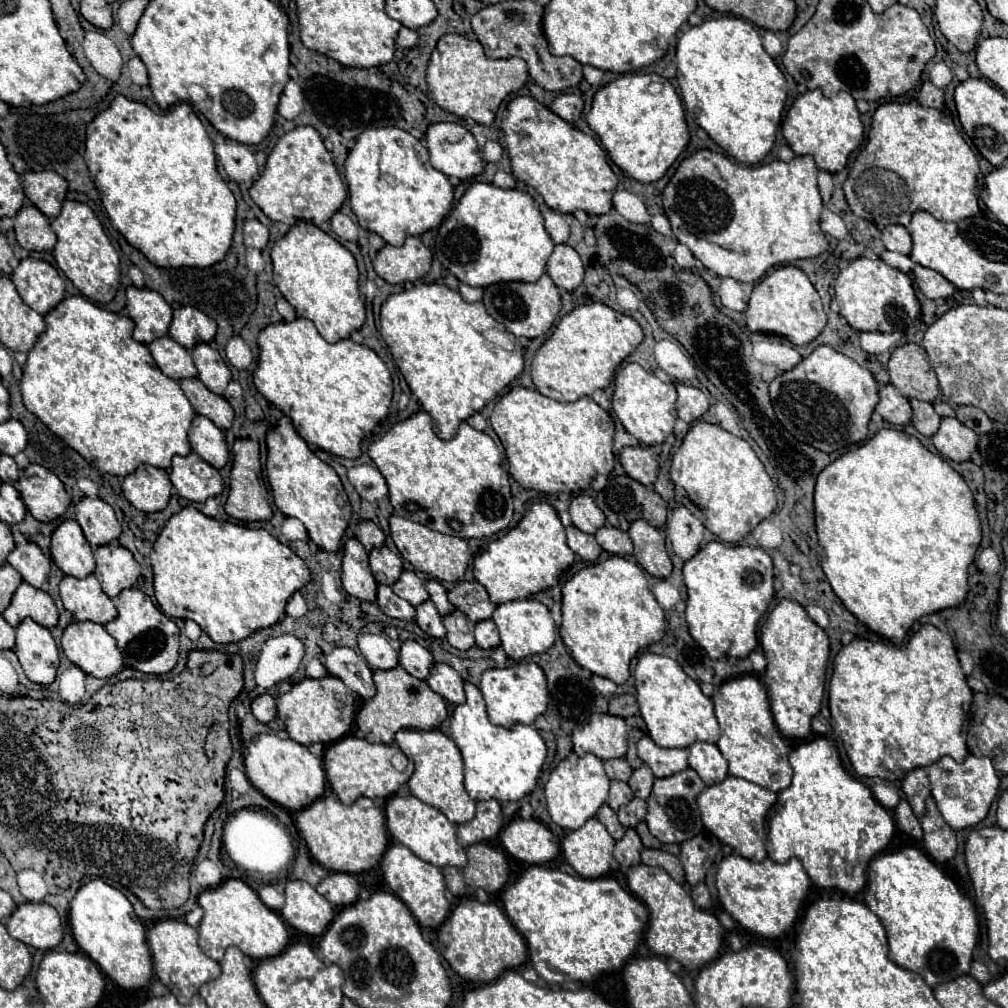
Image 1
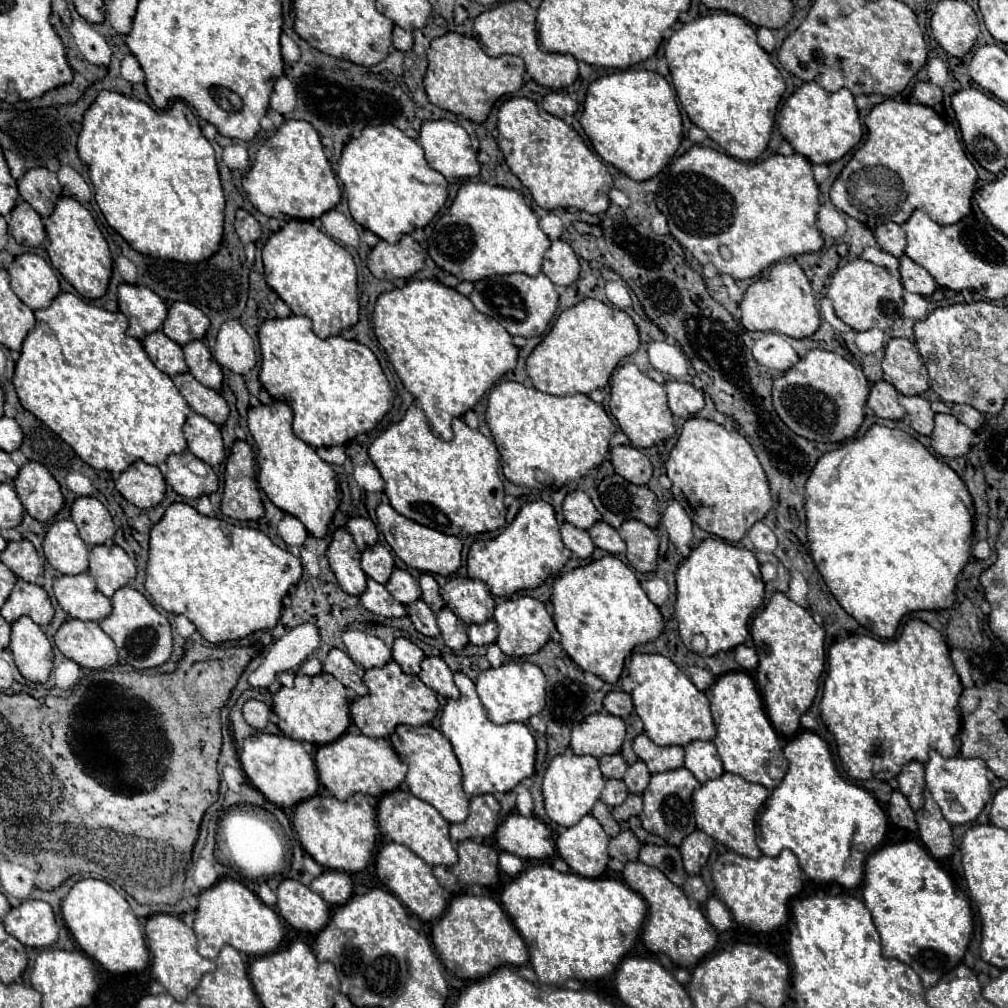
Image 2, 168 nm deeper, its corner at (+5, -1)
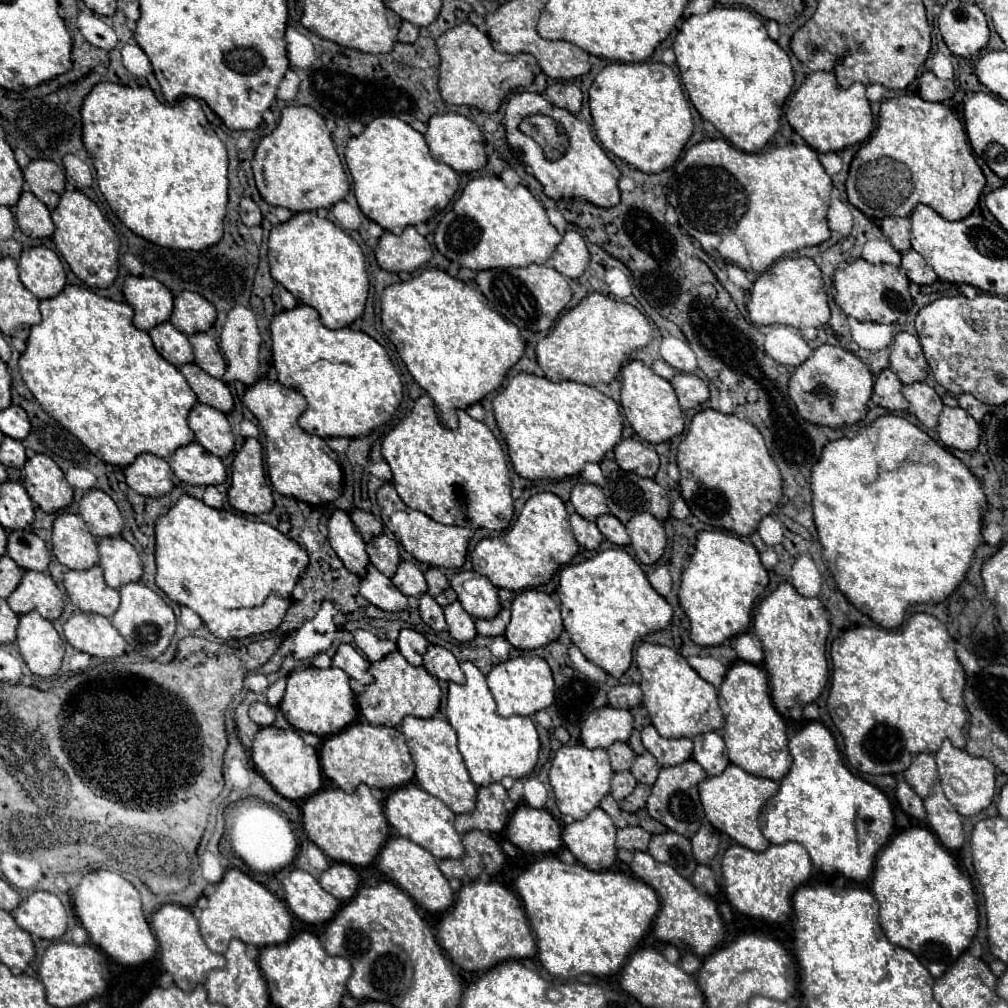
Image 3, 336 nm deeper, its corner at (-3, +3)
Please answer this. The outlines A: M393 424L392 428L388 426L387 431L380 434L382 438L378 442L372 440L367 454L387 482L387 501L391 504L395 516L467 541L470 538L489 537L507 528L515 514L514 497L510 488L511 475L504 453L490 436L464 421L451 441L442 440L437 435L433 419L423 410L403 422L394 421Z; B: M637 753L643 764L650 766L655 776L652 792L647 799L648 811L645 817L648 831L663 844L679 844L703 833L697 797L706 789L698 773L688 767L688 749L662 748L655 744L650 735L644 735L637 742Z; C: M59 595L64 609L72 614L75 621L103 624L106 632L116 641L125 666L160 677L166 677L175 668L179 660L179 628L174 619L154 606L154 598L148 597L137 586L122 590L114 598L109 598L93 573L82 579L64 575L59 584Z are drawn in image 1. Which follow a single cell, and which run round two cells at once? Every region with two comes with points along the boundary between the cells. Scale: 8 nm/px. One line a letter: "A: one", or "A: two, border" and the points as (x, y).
A: one
B: two, border (688, 767), (676, 773), (655, 779)
C: two, border (111, 598), (116, 614), (112, 619), (103, 624)

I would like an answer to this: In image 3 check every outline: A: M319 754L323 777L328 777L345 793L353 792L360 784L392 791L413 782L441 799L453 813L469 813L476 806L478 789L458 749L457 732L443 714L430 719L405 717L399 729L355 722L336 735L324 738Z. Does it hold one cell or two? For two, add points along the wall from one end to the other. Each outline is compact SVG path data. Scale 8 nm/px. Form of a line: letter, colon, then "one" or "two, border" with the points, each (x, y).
A: two, border (399, 729), (413, 762), (413, 776), (409, 780), (410, 782)

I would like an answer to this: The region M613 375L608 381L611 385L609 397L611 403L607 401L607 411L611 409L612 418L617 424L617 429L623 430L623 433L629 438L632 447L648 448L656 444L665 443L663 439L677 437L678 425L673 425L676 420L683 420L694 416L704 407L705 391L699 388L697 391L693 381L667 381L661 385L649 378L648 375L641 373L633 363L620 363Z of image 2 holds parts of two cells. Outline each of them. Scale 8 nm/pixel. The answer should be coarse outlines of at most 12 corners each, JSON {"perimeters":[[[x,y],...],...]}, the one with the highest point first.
{"perimeters":[[[620,363],[607,411],[632,447],[677,437],[664,385]],[[693,381],[664,383],[675,420],[694,416],[704,407],[705,391]]]}

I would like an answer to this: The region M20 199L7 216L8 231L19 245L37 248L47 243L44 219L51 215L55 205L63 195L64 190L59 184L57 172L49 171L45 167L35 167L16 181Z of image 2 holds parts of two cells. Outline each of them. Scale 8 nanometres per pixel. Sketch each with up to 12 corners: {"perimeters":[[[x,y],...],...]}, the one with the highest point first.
{"perimeters":[[[35,167],[16,181],[43,219],[64,190],[57,172]],[[19,199],[7,216],[19,245],[47,243],[44,219]]]}

